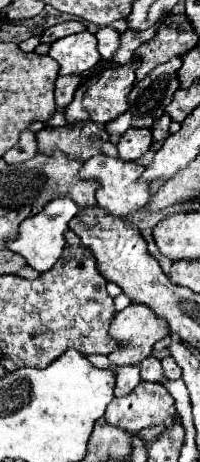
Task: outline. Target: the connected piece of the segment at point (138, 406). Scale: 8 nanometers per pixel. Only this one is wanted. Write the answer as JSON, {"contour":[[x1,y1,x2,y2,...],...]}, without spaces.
{"contour":[[141,381,129,395,115,397,105,409,105,421,133,433,151,425,173,425,177,411,163,385]]}

